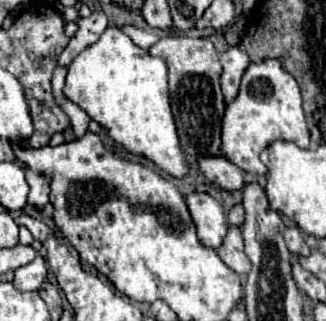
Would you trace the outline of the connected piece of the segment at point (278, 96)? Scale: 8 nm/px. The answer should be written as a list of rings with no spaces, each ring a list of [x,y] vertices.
[[[264,60],[262,64],[248,66],[238,96],[226,106],[222,118],[222,152],[230,162],[250,174],[266,174],[266,166],[258,154],[274,140],[290,140],[300,148],[308,148],[310,132],[306,128],[298,82],[282,70],[278,60]]]

